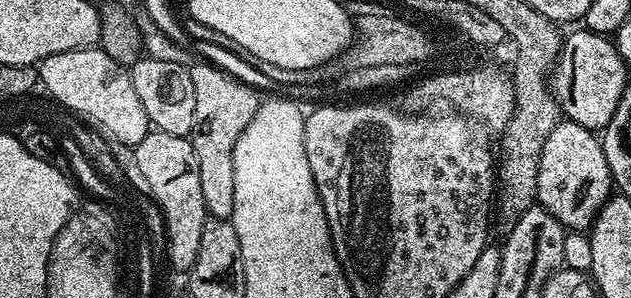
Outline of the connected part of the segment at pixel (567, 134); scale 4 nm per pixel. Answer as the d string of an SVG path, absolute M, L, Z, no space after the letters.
M563 120L552 128L548 141L544 143L544 152L540 152L540 176L538 177L537 205L548 211L560 225L570 232L586 232L594 224L598 209L612 196L612 179L608 160L604 160L604 148L599 135L595 131L584 128L580 124Z

